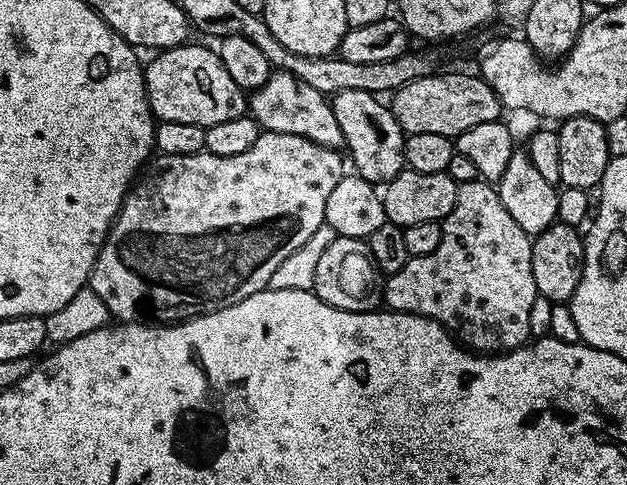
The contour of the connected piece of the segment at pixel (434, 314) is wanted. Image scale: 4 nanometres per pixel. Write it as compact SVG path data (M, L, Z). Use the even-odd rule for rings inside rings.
M472 177L469 183L461 182L457 186L456 204L452 212L442 221L442 226L444 229L442 241L438 245L438 249L434 249L434 253L430 253L426 257L411 257L406 265L402 265L402 269L398 269L398 273L387 276L388 284L384 287L383 306L389 311L409 311L411 315L424 315L428 319L435 319L440 326L447 327L465 348L476 353L507 353L523 348L530 339L532 330L530 309L533 308L538 294L532 268L532 239L522 229L522 225L518 225L518 221L514 221L514 217L510 217L510 213L506 213L506 205L502 205L499 190L491 182L479 177Z

